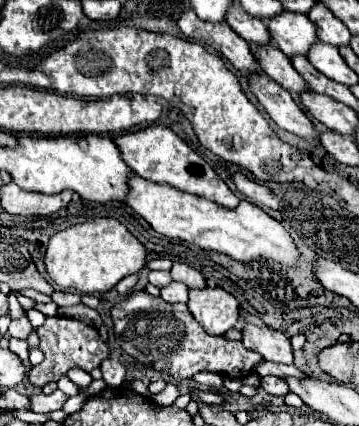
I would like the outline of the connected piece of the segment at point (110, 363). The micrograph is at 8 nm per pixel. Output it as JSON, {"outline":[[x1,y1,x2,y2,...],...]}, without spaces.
{"outline":[[106,358,102,364,100,364,100,370,102,370,102,378,104,382,110,386,110,388,118,388,124,384,124,378,126,378,126,366,114,358]]}

